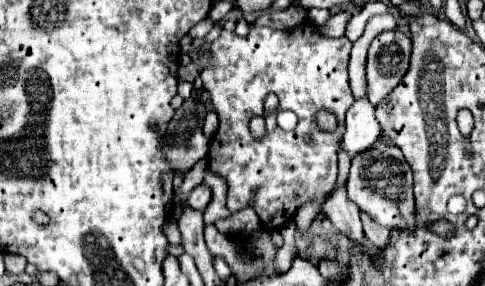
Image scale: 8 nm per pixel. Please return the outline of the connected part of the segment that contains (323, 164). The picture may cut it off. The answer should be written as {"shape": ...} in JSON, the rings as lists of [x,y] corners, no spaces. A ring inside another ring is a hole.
{"shape":[[[311,21],[293,29],[251,27],[245,37],[223,29],[219,39],[211,43],[211,57],[201,71],[201,81],[219,115],[219,129],[209,143],[208,168],[229,185],[229,211],[253,207],[263,227],[279,229],[291,221],[299,205],[333,189],[345,113],[355,101],[347,79],[349,51],[349,39],[327,37]],[[267,93],[279,97],[277,111],[269,115],[263,111]],[[321,107],[337,115],[339,125],[333,133],[323,133],[313,123]],[[283,109],[299,117],[297,129],[283,131],[277,125],[277,113]],[[253,115],[265,117],[267,135],[261,141],[251,141],[249,121]],[[307,137],[311,137],[311,141],[307,141]]]}

